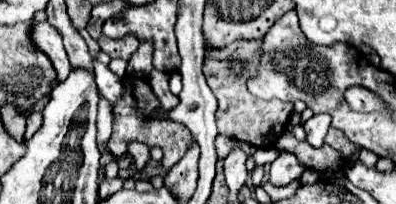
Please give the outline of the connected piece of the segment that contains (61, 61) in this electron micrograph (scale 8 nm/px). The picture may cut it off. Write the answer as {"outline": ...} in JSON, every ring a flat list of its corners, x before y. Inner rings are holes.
{"outline":[[48,21,32,23,30,41,38,51,42,51,52,61,52,65,58,73,58,81,64,81,72,67,70,67,70,61,68,61,68,55,66,55,66,49,64,49,58,29,52,27]]}

